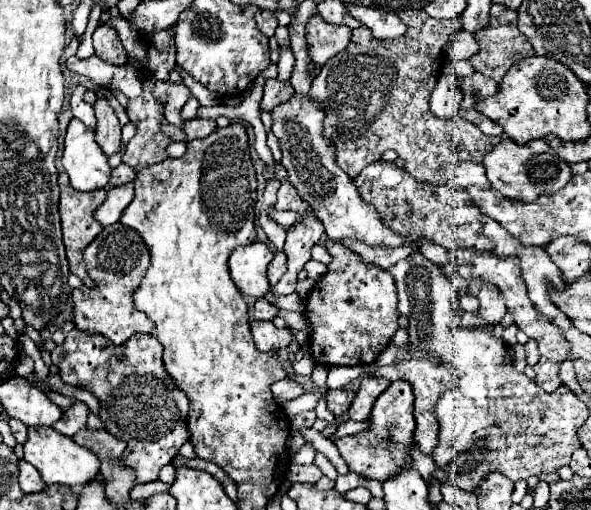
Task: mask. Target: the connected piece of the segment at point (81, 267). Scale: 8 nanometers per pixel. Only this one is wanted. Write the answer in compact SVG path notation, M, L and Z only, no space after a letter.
M63 172L59 174L59 186L61 186L61 202L59 202L59 212L61 212L61 226L63 235L63 244L67 248L67 260L69 260L69 270L83 280L87 288L95 288L95 282L87 276L85 262L83 262L83 250L95 240L95 236L103 230L103 226L93 218L93 212L105 202L107 194L105 190L99 192L79 192L71 188L69 176Z

